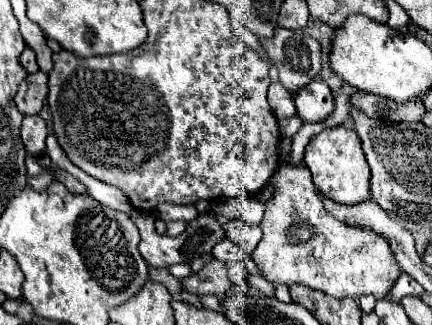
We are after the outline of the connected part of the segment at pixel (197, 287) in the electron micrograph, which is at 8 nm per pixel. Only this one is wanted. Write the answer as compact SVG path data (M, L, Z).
M212 259L202 271L194 273L192 277L188 279L182 279L182 291L188 291L188 293L198 293L198 297L202 295L218 295L222 297L230 287L230 281L228 281L228 271L226 271L226 265L222 261L216 261Z

